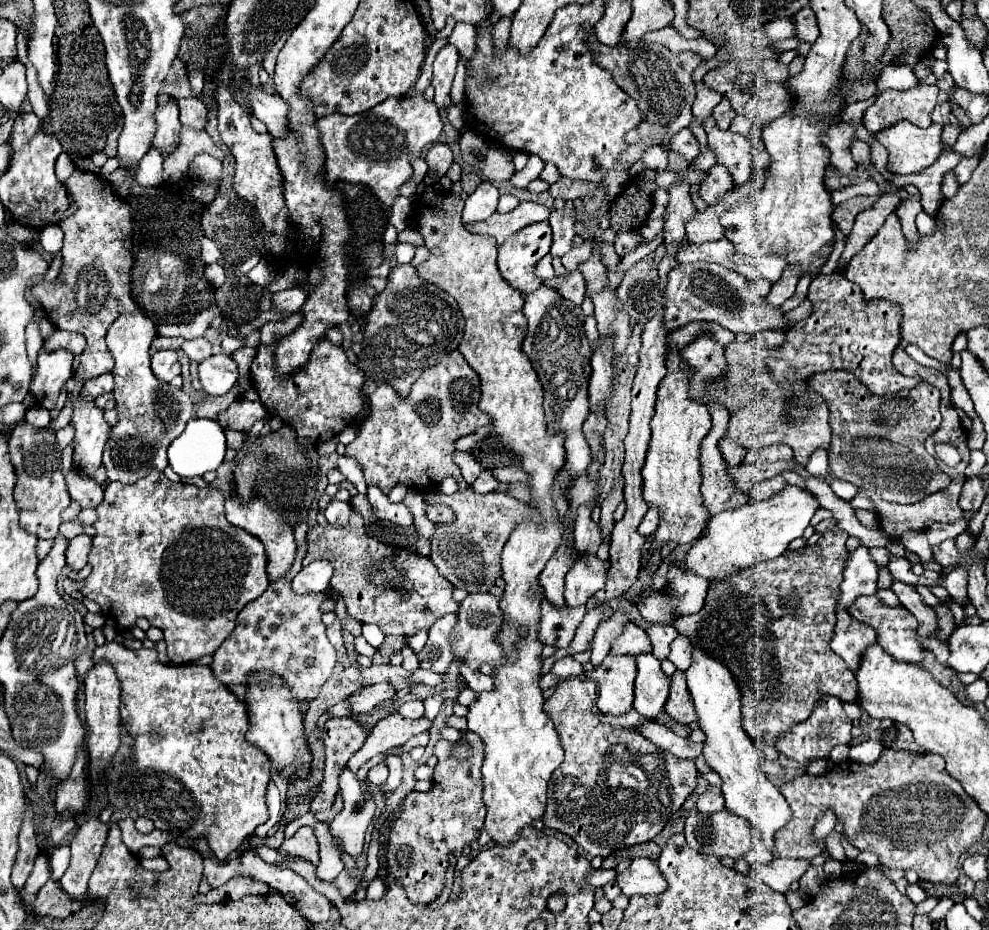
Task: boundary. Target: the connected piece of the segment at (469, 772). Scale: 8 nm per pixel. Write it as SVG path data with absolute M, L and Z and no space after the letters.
M466 733L457 742L467 743L472 747L468 759L458 760L452 754L455 743L441 739L433 753L438 757L434 769L434 785L426 793L412 791L404 799L404 811L394 821L388 843L388 875L398 879L412 903L428 905L442 895L446 883L446 871L450 867L450 855L460 853L466 845L480 837L486 819L486 805L482 801L482 747L478 747L478 737Z

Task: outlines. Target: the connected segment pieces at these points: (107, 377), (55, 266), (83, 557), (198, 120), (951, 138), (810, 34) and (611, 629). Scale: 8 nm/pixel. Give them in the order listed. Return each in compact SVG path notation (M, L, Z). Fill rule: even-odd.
M104 373L104 375L98 375L94 379L88 379L86 385L82 387L80 393L86 393L86 397L100 397L102 393L110 393L114 389L114 379L112 379L112 373Z
M59 251L54 255L53 261L51 262L48 271L44 276L44 280L55 281L58 274L60 273L61 266L62 266L62 254Z
M78 535L78 537L70 539L70 545L66 549L66 563L74 571L80 571L88 563L90 549L92 549L92 537L90 535Z
M178 99L178 109L180 109L180 121L184 127L192 129L204 129L206 127L206 105L196 99Z
M960 123L958 125L944 125L944 137L946 137L948 151L952 151L952 147L954 147L954 143L956 143L956 139L958 139L958 135L960 135L962 129L964 127Z
M804 7L794 15L794 21L796 21L796 31L798 31L796 37L800 41L806 41L812 45L818 39L818 27L816 27L814 11L810 7Z
M618 611L612 619L600 623L594 635L594 647L592 647L592 663L600 665L602 659L610 653L612 641L622 633L623 626L629 622L629 618L623 611Z

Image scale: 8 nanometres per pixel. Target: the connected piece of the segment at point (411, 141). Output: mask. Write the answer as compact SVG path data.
M390 97L376 105L374 109L368 109L358 115L340 115L334 113L330 117L322 117L318 121L318 129L322 133L322 143L326 151L326 186L331 188L338 179L350 181L350 183L362 183L368 185L376 197L382 201L384 209L390 211L394 205L394 199L400 195L400 187L412 177L412 159L422 155L422 149L428 143L434 143L438 135L442 133L442 119L440 111L434 105L434 101L426 101L424 97Z

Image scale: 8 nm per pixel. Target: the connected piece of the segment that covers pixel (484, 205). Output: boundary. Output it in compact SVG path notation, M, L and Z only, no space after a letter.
M484 181L472 195L468 195L464 213L462 213L462 221L474 223L474 221L488 219L496 211L498 199L500 199L498 189L490 181Z

